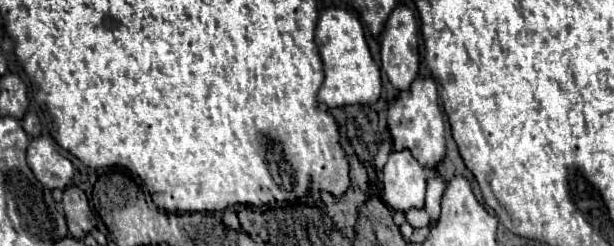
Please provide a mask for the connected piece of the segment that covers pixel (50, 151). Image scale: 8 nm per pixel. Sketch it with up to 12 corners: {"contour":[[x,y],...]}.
{"contour":[[35,137],[27,163],[49,189],[65,189],[73,165],[49,137]]}

